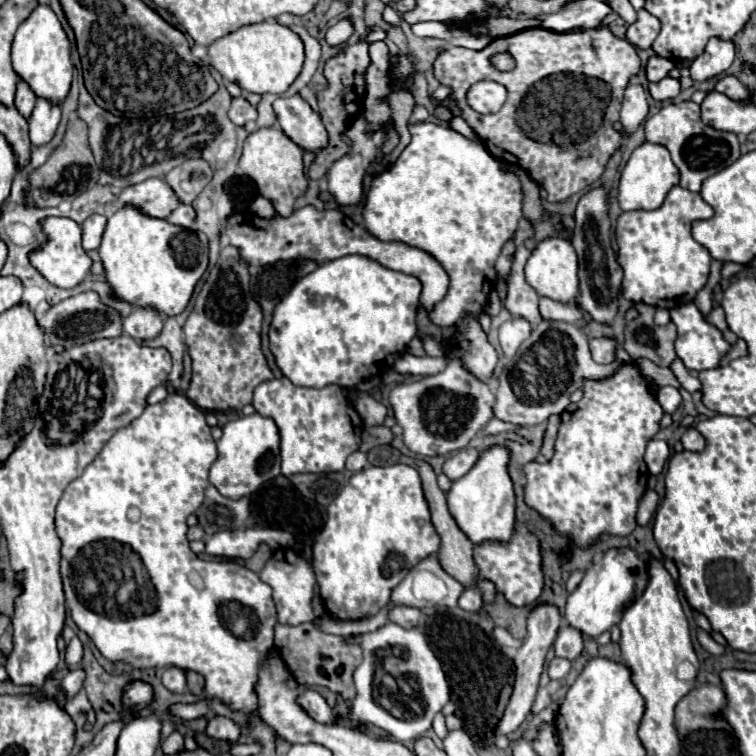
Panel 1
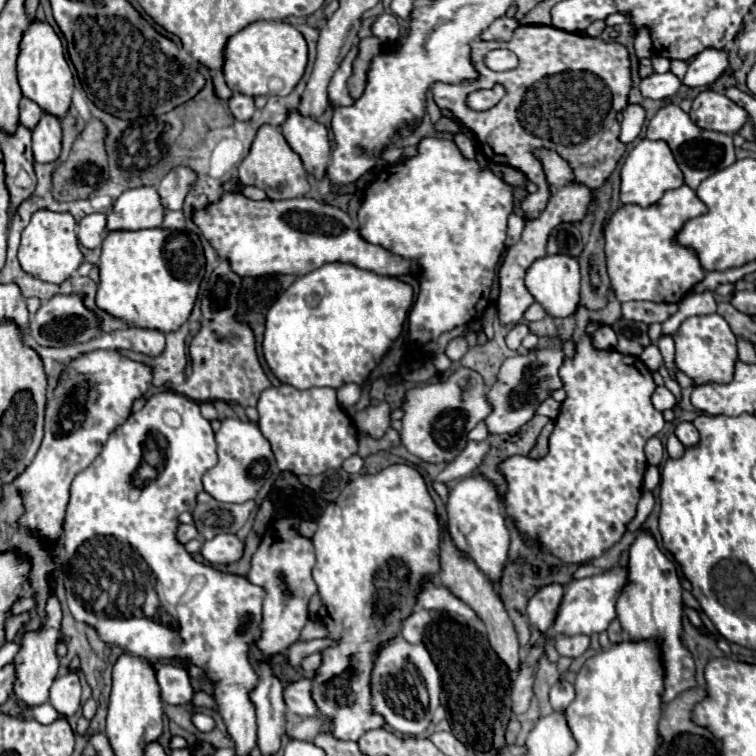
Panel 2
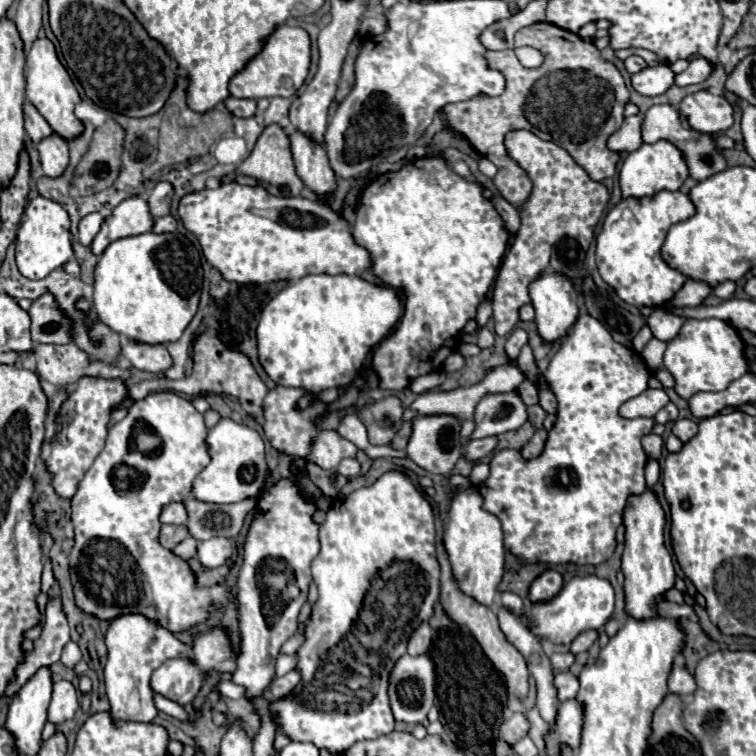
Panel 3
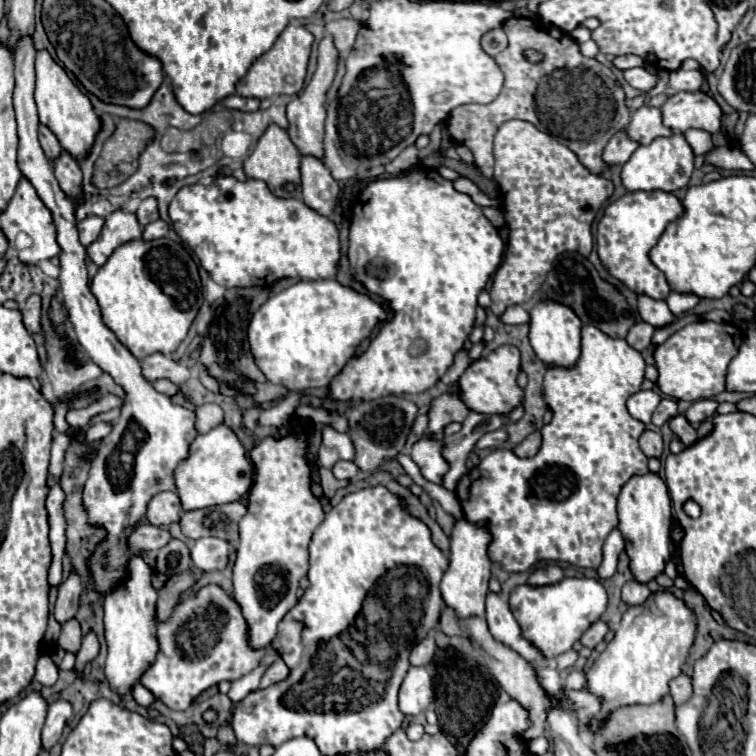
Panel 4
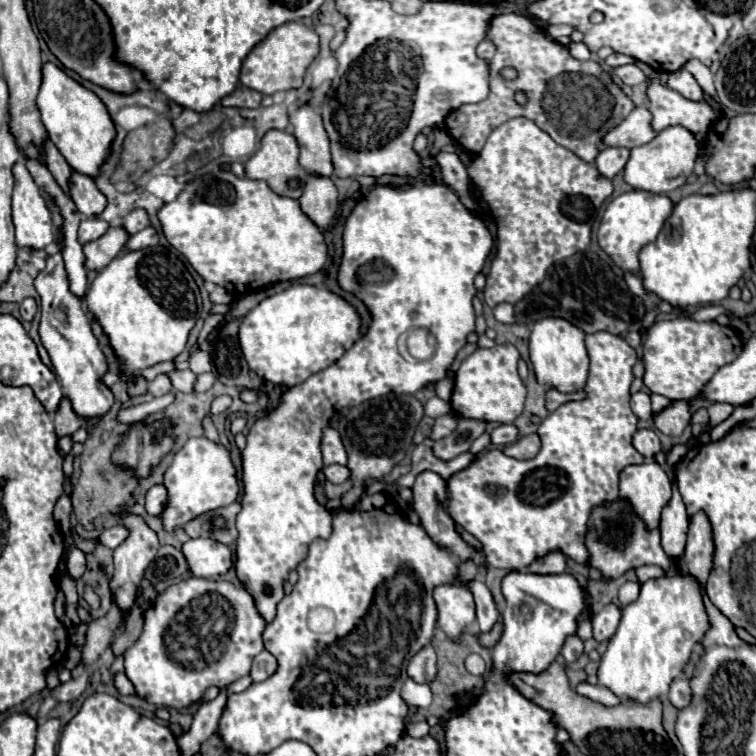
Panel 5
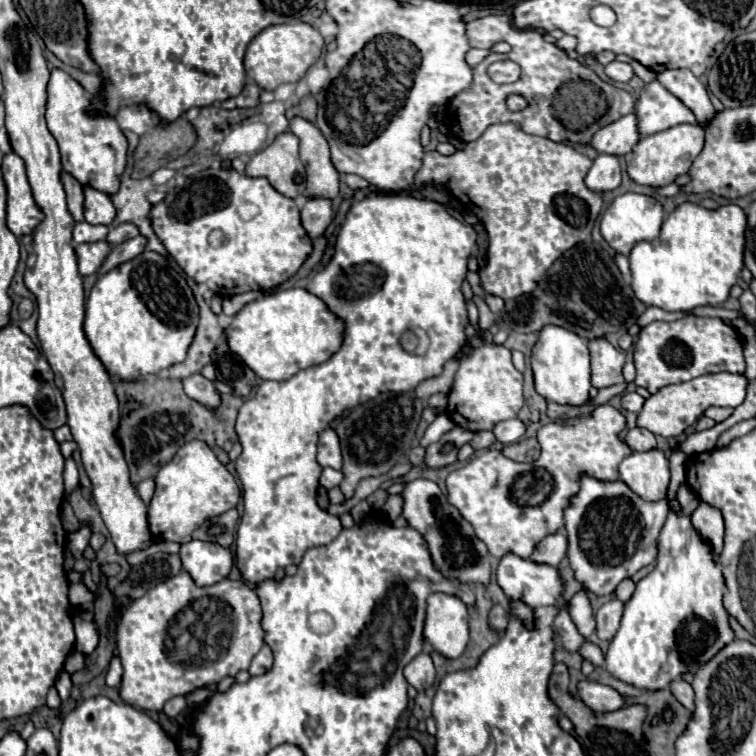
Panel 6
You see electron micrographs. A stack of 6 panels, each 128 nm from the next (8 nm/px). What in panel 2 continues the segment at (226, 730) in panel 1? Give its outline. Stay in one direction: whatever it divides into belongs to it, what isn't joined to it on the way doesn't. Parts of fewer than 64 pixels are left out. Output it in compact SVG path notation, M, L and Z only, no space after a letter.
M194 714L194 716L192 716L192 722L194 722L194 726L196 726L200 732L212 732L212 730L216 728L214 718L208 716L208 714Z

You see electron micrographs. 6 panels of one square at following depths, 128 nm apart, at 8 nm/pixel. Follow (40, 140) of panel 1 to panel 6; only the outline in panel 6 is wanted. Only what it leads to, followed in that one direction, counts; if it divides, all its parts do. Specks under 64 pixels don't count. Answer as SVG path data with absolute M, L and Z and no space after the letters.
M84 186L84 218L90 224L110 226L116 216L116 208L108 194Z

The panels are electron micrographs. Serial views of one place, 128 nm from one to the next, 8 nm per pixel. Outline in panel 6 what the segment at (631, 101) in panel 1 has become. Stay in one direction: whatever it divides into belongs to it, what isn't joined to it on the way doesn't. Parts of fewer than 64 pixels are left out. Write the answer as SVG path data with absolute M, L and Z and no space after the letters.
M598 154L586 176L586 186L594 192L608 192L620 186L620 162L614 154Z

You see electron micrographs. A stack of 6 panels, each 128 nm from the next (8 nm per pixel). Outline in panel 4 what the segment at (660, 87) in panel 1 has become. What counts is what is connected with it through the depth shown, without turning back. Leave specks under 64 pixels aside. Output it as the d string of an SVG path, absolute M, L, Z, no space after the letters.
M630 68L630 70L624 70L624 78L626 78L626 82L628 82L632 88L650 92L650 90L658 84L660 72L662 72L662 70L656 70L656 74L652 74L652 72L648 72L646 68Z

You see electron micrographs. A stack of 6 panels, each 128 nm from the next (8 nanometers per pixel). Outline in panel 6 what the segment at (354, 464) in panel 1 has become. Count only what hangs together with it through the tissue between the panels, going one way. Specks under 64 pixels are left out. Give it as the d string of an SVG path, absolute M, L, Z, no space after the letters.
M324 468L322 470L322 476L320 476L320 486L324 488L334 488L340 484L340 480L344 478L344 474L340 470L334 470L334 468Z

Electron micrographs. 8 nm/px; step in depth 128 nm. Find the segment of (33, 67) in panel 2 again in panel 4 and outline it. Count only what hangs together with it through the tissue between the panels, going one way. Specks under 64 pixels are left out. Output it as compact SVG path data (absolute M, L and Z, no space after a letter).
M48 50L36 52L36 90L34 100L38 106L38 116L44 126L48 126L56 138L60 140L62 148L70 152L76 160L84 158L94 142L96 132L100 130L100 118L94 114L90 100L80 92L80 88L68 78L66 70L54 62Z

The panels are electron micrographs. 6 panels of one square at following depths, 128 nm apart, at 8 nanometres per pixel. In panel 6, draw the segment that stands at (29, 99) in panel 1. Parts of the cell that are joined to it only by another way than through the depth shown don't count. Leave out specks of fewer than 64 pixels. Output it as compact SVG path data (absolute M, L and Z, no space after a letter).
M62 170L62 184L64 184L64 190L66 190L66 200L68 200L68 210L70 214L74 216L76 222L82 222L84 216L82 216L82 208L84 208L84 192L82 192L82 184L70 176L66 170Z

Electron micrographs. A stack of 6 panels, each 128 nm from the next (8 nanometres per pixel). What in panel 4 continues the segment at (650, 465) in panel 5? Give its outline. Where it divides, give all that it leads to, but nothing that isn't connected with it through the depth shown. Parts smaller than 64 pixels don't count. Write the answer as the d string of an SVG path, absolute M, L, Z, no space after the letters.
M644 474L630 478L618 496L620 532L626 542L626 554L630 558L630 572L636 582L648 584L664 572L666 560L670 558L670 524L672 524L672 502L668 488L658 474Z

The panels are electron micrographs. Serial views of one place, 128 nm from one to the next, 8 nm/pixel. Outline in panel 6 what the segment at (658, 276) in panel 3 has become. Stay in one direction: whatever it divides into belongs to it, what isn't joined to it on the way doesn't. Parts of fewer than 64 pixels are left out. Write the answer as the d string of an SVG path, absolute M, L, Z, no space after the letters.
M626 192L626 194L614 198L614 202L606 208L606 212L602 216L600 230L602 230L604 240L614 248L614 252L630 256L630 250L638 242L642 242L642 240L654 240L660 234L662 220L664 220L664 210L662 210L662 204L654 196Z

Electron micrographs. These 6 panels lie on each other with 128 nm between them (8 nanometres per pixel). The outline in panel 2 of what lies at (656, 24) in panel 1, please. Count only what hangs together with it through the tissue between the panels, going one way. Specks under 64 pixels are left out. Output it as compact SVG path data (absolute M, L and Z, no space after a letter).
M636 28L634 30L634 50L636 50L638 58L650 58L654 54L648 28Z

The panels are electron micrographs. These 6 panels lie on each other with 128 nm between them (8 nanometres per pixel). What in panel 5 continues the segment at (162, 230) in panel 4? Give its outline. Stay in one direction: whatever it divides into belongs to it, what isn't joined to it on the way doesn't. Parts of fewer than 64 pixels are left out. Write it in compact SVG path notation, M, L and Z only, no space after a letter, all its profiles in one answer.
M148 226L146 230L140 230L138 234L134 234L134 236L130 236L130 240L128 240L128 244L126 244L126 252L128 250L140 250L140 248L148 248L148 246L156 246L158 244L158 232L152 228L152 226Z

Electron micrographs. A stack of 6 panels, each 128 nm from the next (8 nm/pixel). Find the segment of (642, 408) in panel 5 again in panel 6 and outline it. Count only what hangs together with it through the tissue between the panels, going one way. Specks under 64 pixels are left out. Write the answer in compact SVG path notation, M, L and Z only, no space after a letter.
M626 392L626 394L622 396L622 406L624 406L626 410L638 414L640 408L644 406L644 398L642 398L640 394L636 394L636 392Z

